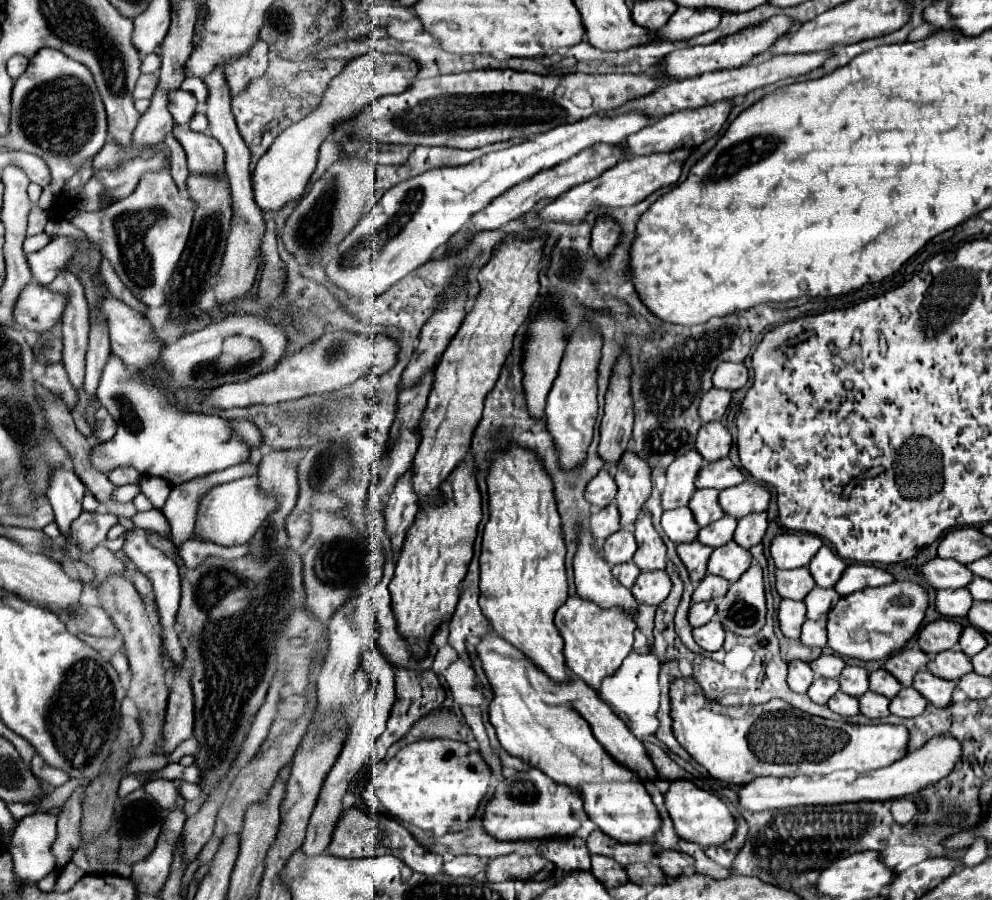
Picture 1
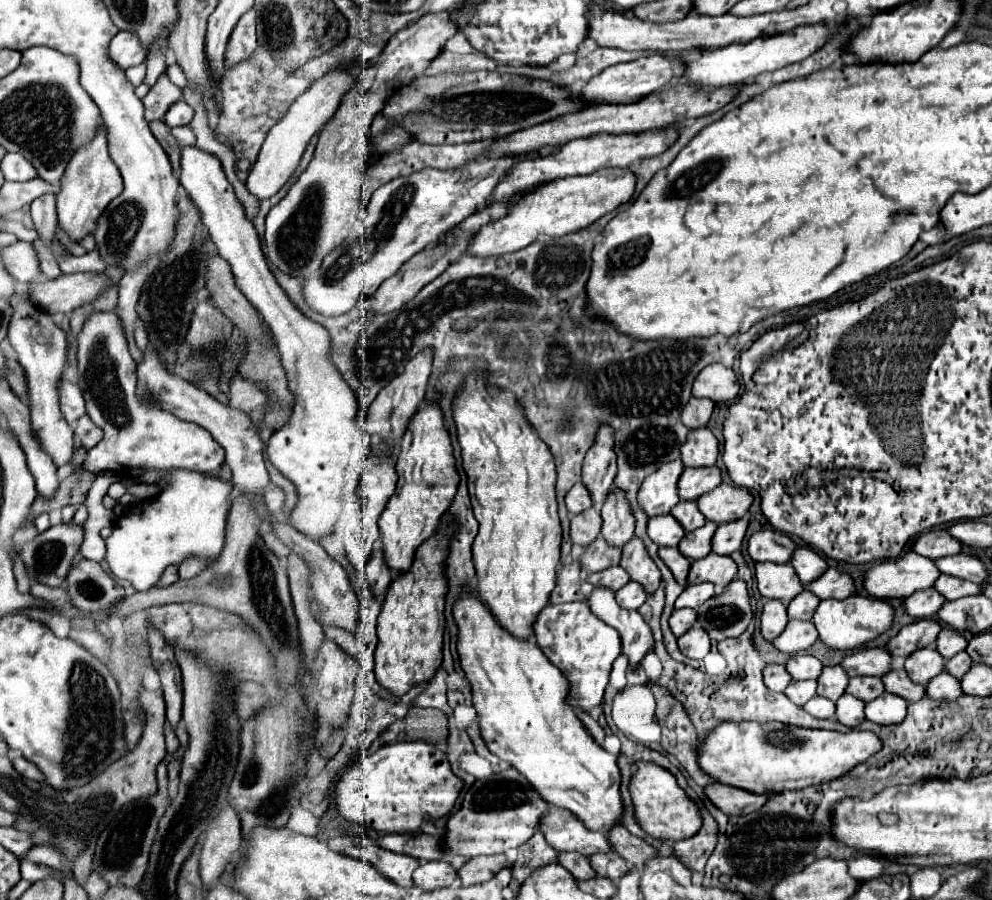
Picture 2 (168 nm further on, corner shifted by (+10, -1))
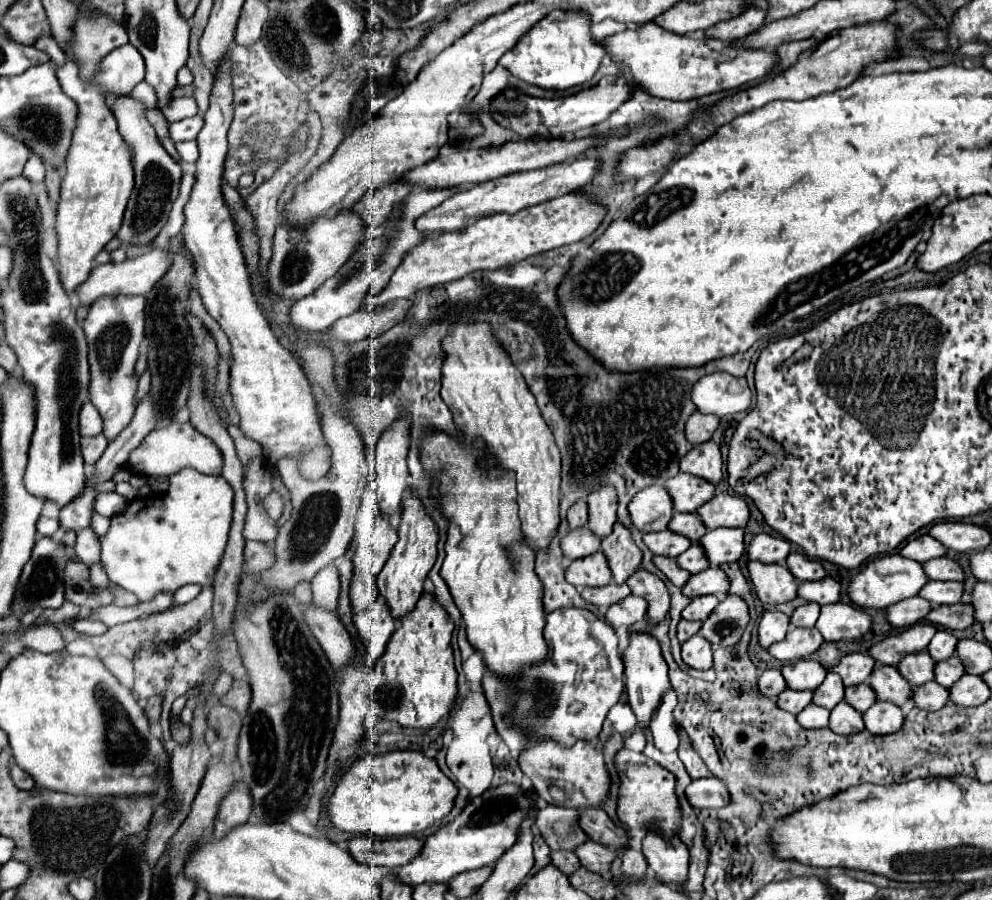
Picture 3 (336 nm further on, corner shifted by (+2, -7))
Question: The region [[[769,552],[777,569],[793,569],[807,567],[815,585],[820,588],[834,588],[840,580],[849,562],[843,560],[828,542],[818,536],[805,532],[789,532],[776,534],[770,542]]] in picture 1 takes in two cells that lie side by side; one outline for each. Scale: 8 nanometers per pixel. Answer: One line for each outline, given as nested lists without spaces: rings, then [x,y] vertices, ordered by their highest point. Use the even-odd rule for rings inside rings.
[[[786,531],[772,538],[769,552],[777,569],[802,568],[808,566],[824,543],[814,534]]]
[[[825,542],[806,567],[813,576],[815,585],[820,588],[834,588],[848,564]]]

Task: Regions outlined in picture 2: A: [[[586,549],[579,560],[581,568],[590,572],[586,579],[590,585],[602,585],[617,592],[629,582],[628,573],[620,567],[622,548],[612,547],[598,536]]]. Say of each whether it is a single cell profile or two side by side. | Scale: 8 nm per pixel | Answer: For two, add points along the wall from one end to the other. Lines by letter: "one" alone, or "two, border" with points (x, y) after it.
A: two, border (619, 566), (613, 565), (590, 573)

